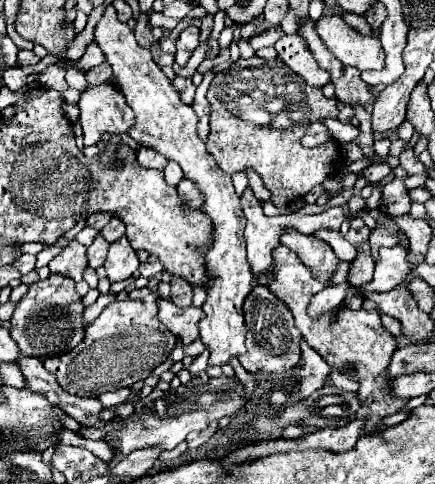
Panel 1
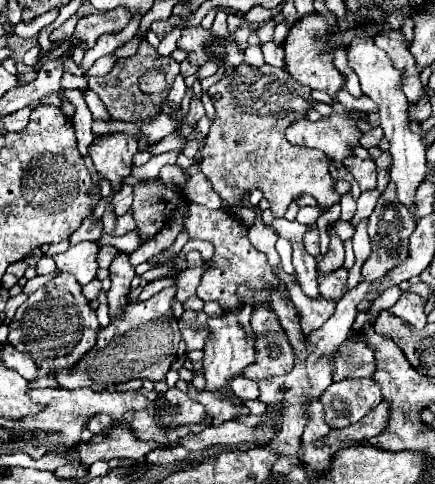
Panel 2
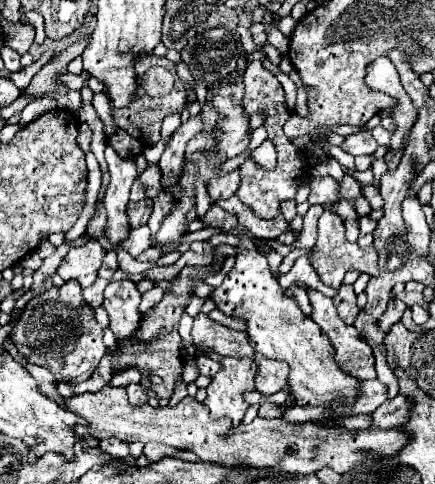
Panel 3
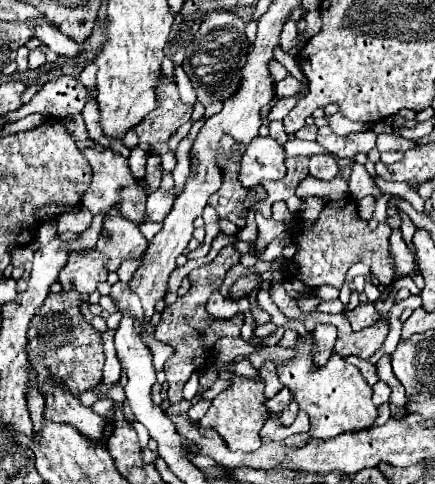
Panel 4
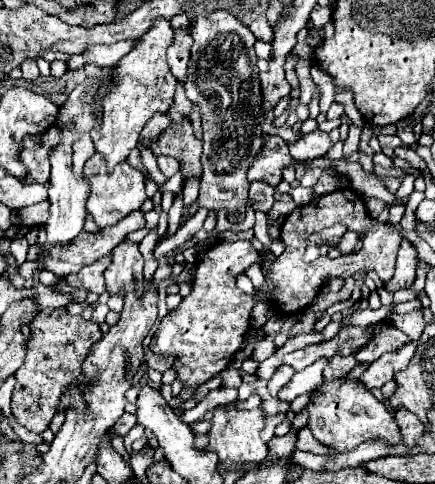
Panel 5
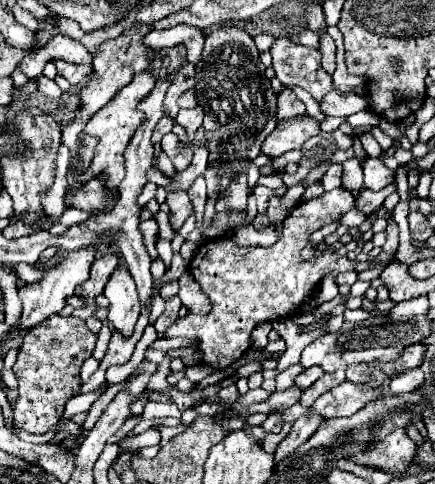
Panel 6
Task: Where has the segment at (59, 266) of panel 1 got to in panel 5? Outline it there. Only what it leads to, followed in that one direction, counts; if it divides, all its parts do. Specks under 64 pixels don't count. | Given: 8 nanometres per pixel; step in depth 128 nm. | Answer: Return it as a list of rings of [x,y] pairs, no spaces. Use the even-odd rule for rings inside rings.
[[[106,255],[102,260],[90,264],[90,266],[84,266],[80,272],[64,276],[64,280],[72,288],[82,288],[82,290],[88,290],[88,292],[94,292],[94,294],[102,294],[106,290],[104,288],[104,270],[108,268],[111,261],[111,255]]]

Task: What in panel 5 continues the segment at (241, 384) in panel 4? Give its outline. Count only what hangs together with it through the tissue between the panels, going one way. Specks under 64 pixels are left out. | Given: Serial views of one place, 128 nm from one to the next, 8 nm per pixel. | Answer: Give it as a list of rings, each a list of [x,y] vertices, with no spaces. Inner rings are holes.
[[[236,402],[230,404],[220,404],[212,410],[212,420],[210,420],[210,430],[208,430],[208,450],[216,452],[218,458],[226,464],[240,466],[244,462],[260,462],[268,454],[266,442],[260,438],[264,426],[266,426],[266,416],[264,408],[258,406],[254,410],[242,410],[236,408]]]

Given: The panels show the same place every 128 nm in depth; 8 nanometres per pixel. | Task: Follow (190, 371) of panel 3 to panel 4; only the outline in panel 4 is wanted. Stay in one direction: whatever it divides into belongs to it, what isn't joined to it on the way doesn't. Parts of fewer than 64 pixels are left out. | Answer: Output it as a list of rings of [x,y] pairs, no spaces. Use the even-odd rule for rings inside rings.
[[[195,372],[184,386],[183,398],[191,401],[197,395],[199,388],[199,375]]]

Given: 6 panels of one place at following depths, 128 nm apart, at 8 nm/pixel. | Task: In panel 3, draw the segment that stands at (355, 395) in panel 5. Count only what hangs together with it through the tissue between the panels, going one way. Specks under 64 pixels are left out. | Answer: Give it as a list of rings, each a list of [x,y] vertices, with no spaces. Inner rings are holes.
[[[212,204],[210,210],[204,214],[202,222],[204,228],[214,228],[222,234],[236,232],[236,238],[240,240],[240,244],[236,246],[234,268],[226,274],[222,286],[214,288],[214,292],[210,294],[210,300],[214,300],[216,308],[222,314],[246,324],[248,340],[252,340],[256,352],[290,364],[288,390],[292,392],[296,404],[328,406],[330,400],[334,400],[336,396],[346,396],[352,402],[358,388],[358,380],[336,368],[330,340],[320,332],[320,328],[316,328],[316,322],[300,310],[298,302],[292,296],[284,294],[284,288],[272,276],[268,260],[256,248],[256,244],[248,236],[238,234],[242,228],[238,218],[224,212],[218,204]]]

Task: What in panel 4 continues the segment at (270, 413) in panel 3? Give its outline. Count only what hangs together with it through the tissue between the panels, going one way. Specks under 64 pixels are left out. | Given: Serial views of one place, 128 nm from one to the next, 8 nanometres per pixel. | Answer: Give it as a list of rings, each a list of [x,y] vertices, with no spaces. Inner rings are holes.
[[[292,401],[288,407],[279,414],[279,419],[282,425],[290,426],[299,412],[299,406],[296,401]]]

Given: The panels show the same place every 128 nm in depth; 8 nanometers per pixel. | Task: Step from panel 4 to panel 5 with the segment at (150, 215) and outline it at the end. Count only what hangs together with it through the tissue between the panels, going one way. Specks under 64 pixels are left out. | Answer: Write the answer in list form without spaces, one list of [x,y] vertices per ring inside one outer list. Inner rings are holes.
[[[136,210],[128,218],[122,218],[118,224],[114,224],[112,228],[104,228],[94,236],[82,232],[78,236],[78,240],[74,238],[68,244],[66,250],[60,246],[54,246],[50,250],[50,256],[46,258],[46,262],[42,266],[60,278],[70,274],[70,272],[78,272],[80,268],[84,268],[84,266],[100,260],[102,256],[110,254],[112,248],[116,244],[120,244],[130,232],[142,230],[144,226],[146,226],[144,212]]]

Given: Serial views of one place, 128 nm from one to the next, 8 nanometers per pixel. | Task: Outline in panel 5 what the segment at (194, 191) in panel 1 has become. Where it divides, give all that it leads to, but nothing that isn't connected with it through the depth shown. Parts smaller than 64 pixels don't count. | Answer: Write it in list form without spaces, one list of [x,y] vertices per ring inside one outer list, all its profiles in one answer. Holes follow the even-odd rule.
[[[270,136],[260,148],[260,156],[252,160],[248,168],[248,180],[264,180],[276,188],[282,182],[282,170],[292,164],[294,160],[288,152],[288,144],[280,136]]]

